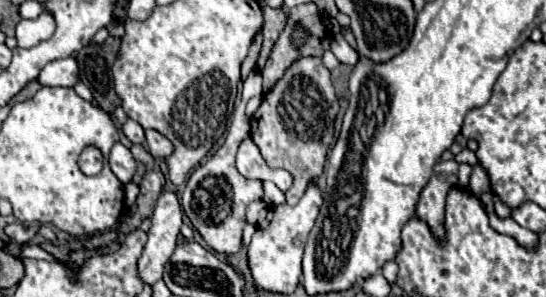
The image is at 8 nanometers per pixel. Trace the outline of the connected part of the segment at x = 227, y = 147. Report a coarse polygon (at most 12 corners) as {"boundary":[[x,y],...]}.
{"boundary":[[262,74],[243,81],[222,148],[186,182],[182,208],[210,248],[242,248],[246,206],[262,180],[234,156],[250,134],[245,108]]}

